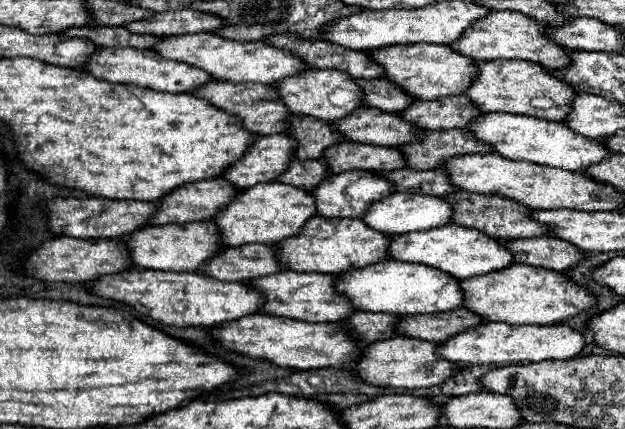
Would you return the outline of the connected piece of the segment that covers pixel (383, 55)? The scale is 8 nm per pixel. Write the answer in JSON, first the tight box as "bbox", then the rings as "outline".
{"bbox":[372,44,478,100],"outline":[[[408,44],[388,46],[384,50],[372,50],[372,58],[384,66],[386,78],[402,86],[408,94],[420,100],[440,100],[446,96],[460,96],[476,80],[478,66],[472,58],[456,54],[450,46],[436,44]]]}

